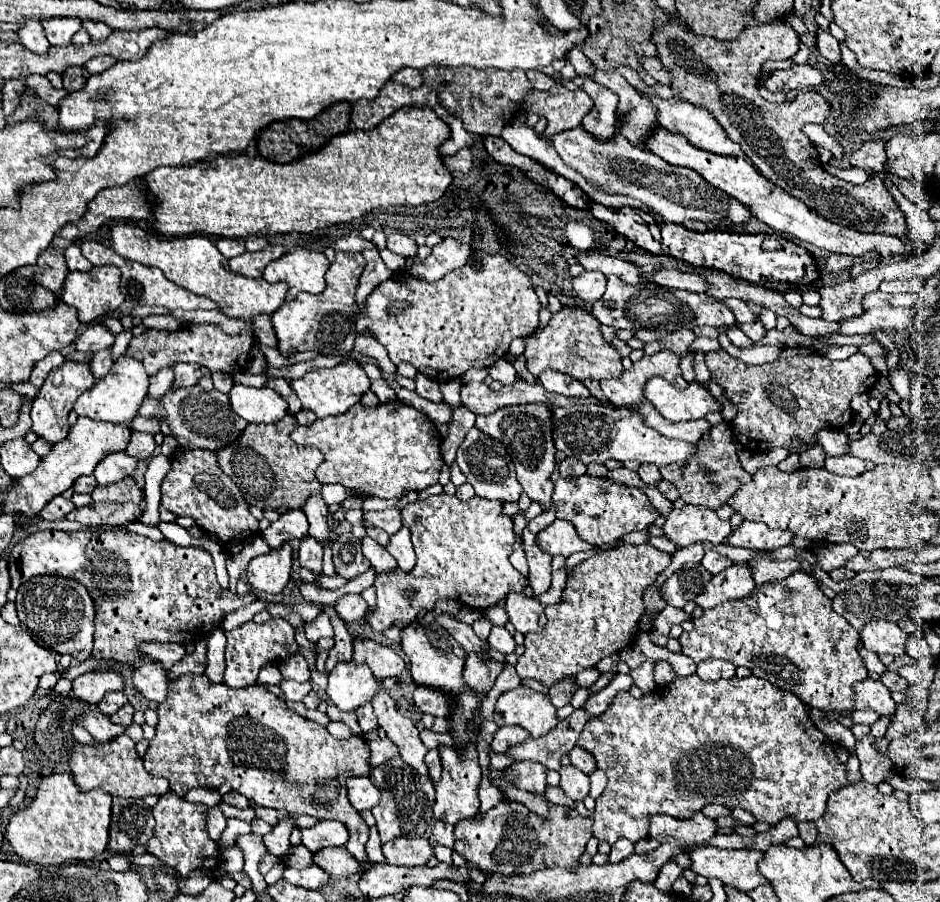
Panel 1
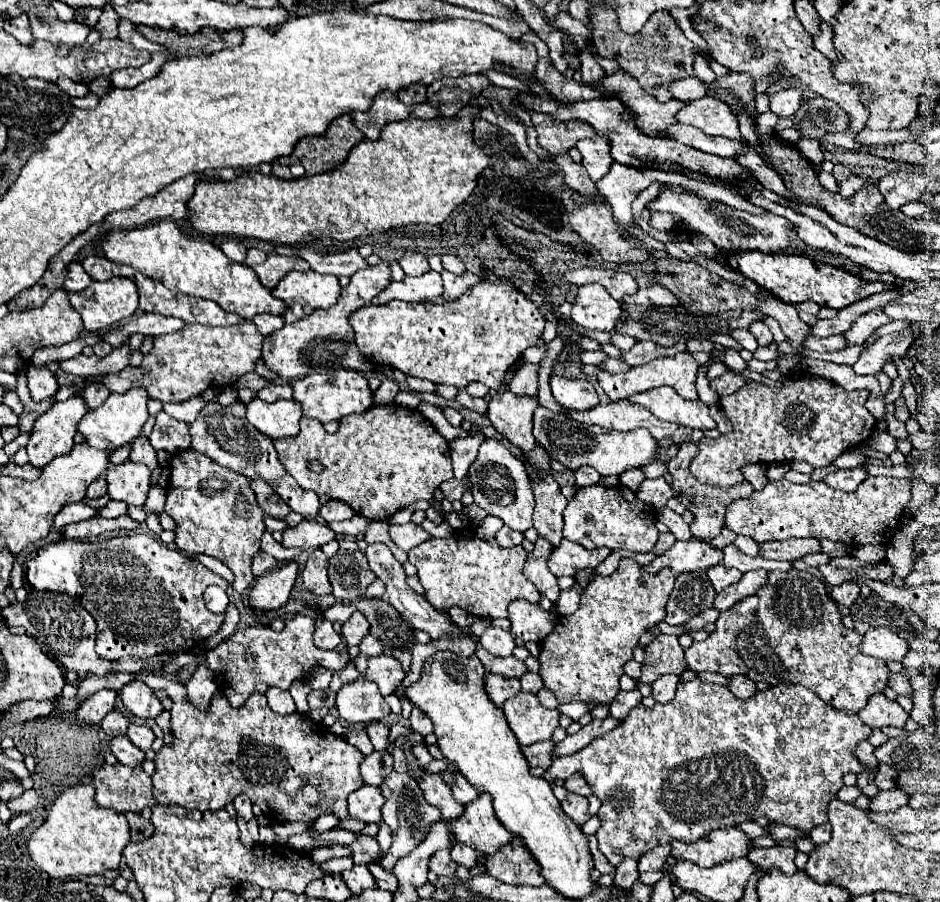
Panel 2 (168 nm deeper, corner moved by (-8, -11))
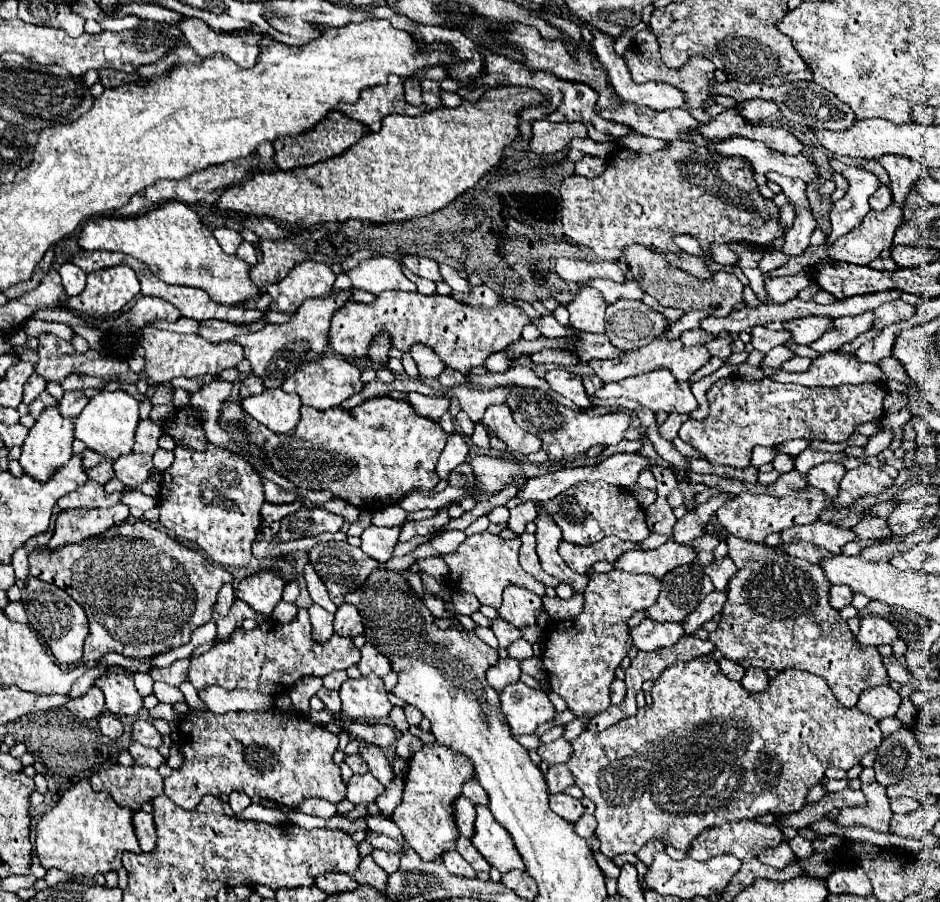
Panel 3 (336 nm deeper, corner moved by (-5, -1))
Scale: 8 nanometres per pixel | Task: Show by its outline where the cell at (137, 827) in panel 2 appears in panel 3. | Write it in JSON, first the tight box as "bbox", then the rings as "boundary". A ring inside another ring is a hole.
{"bbox":[132,810,156,852],"boundary":[[[136,810],[132,816],[132,824],[134,824],[134,832],[136,832],[136,838],[138,838],[142,852],[152,850],[156,846],[156,828],[154,828],[152,814]]]}

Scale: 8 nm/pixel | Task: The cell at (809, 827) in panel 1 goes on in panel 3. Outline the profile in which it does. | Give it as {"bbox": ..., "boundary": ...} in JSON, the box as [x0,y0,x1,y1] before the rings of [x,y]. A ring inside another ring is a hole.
{"bbox":[834,782,892,834],"boundary":[[[880,782],[872,784],[862,784],[862,792],[866,794],[868,804],[862,808],[846,808],[840,810],[836,816],[834,824],[836,826],[852,826],[852,824],[862,824],[874,832],[890,834],[890,818],[892,811],[890,801],[886,796],[886,788]]]}

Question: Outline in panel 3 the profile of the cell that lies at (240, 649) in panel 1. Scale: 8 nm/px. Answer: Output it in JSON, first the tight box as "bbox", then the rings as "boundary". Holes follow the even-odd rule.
{"bbox":[188,608,360,696],"boundary":[[[298,608],[296,618],[290,624],[278,624],[278,622],[262,622],[258,624],[254,630],[242,630],[236,628],[234,634],[224,640],[224,642],[216,642],[208,652],[190,658],[190,668],[188,668],[188,678],[192,682],[192,686],[196,690],[204,688],[204,686],[222,686],[226,690],[236,690],[236,688],[246,688],[246,690],[258,690],[262,694],[274,696],[276,692],[288,690],[298,678],[302,676],[326,676],[332,670],[346,670],[352,664],[358,664],[360,660],[360,650],[352,644],[352,638],[344,638],[334,634],[328,642],[318,644],[312,640],[310,636],[310,614],[306,608]]]}

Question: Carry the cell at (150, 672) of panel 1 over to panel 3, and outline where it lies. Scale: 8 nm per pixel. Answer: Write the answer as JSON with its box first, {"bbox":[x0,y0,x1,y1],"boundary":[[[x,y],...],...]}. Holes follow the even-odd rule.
{"bbox":[96,674,144,716],"boundary":[[[110,674],[102,680],[98,680],[96,686],[102,688],[102,692],[106,696],[106,710],[110,710],[118,716],[138,714],[144,708],[144,698],[136,690],[132,676]]]}

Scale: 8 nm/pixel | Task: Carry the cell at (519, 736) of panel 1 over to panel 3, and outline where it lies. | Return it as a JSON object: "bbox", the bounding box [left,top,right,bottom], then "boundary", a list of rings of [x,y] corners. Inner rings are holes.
{"bbox":[538,738,572,766],"boundary":[[[558,738],[554,742],[548,742],[548,744],[542,744],[538,748],[538,754],[542,756],[544,762],[548,762],[550,766],[554,764],[562,764],[568,760],[568,756],[572,754],[572,746],[570,742],[566,742],[564,738]]]}

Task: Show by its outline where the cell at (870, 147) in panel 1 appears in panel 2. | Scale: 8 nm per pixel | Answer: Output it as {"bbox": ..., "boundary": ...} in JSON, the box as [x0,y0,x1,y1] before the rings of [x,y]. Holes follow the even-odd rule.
{"bbox":[839,176,869,198],"boundary":[[[849,176],[847,180],[843,180],[843,182],[839,182],[839,194],[843,196],[843,198],[849,198],[849,196],[853,196],[859,188],[863,188],[863,186],[867,186],[869,182],[863,178],[863,176]]]}

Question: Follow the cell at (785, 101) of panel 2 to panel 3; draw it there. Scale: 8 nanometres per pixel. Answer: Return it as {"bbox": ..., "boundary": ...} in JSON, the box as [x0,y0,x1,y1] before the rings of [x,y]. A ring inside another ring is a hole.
{"bbox":[740,98,778,120],"boundary":[[[760,98],[744,102],[742,108],[740,108],[740,114],[744,118],[748,118],[748,120],[764,120],[764,118],[776,114],[776,112],[778,112],[776,102],[772,102],[772,100],[760,100]]]}

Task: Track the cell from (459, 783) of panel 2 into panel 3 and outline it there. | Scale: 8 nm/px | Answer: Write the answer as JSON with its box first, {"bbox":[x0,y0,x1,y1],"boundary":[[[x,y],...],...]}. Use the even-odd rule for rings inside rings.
{"bbox":[462,778,488,804],"boundary":[[[472,778],[472,780],[466,780],[464,782],[464,788],[462,788],[462,794],[468,796],[474,804],[488,804],[488,796],[484,792],[484,788]]]}

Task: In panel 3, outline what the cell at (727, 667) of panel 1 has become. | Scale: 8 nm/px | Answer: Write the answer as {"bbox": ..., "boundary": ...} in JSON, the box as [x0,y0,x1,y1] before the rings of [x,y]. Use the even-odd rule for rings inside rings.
{"bbox":[740,668,768,692],"boundary":[[[748,668],[740,680],[744,690],[748,692],[762,692],[768,686],[768,676],[760,668]]]}

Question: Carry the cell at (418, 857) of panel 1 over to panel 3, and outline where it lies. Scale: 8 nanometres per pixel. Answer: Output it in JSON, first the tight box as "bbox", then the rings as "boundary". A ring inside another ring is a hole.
{"bbox":[442,850,476,878],"boundary":[[[448,850],[442,854],[442,862],[444,866],[452,872],[452,874],[458,874],[458,876],[468,876],[468,878],[474,878],[476,872],[472,870],[472,866],[456,852],[456,850]]]}

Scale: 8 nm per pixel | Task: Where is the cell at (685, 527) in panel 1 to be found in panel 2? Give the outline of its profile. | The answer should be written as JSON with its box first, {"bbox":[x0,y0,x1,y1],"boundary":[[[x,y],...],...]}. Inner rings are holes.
{"bbox":[641,538,723,574],"boundary":[[[691,538],[687,542],[675,542],[673,548],[669,548],[665,554],[657,556],[651,564],[641,568],[649,574],[657,574],[663,568],[669,568],[673,574],[683,574],[711,568],[721,560],[723,560],[721,550],[715,550],[711,544]]]}

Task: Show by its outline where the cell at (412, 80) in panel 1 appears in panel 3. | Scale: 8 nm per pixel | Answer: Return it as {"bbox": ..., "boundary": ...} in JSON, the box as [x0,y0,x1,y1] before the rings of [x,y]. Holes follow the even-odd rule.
{"bbox":[404,78,422,106],"boundary":[[[416,78],[404,80],[404,94],[406,94],[406,102],[410,102],[414,106],[422,104],[422,98],[420,98],[420,80],[416,80]]]}

